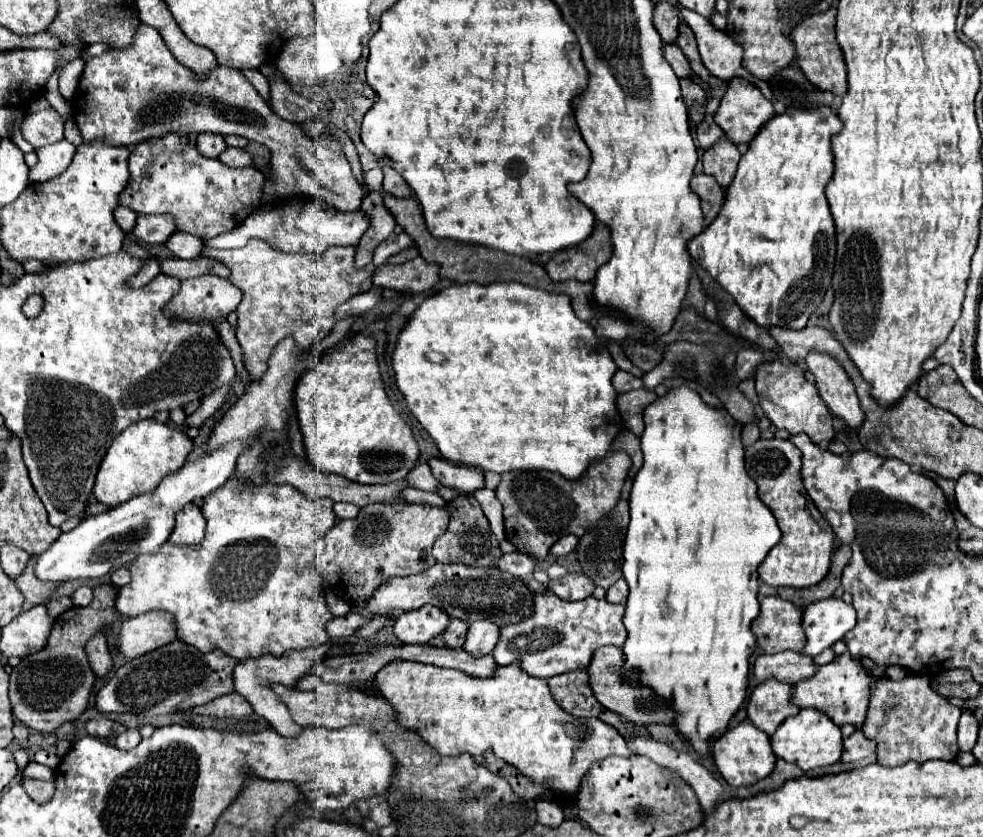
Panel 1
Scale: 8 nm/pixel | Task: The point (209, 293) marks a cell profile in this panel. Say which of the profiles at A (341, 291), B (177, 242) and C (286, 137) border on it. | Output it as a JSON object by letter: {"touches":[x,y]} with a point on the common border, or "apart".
{"A":{"touches":[239,289]},"B":"apart","C":"apart"}

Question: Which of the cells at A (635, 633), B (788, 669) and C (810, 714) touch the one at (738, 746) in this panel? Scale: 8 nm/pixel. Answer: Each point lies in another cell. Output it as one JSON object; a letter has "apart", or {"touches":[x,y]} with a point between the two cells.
{"A":{"touches":[717,738]},"B":"apart","C":{"touches":[772,749]}}

